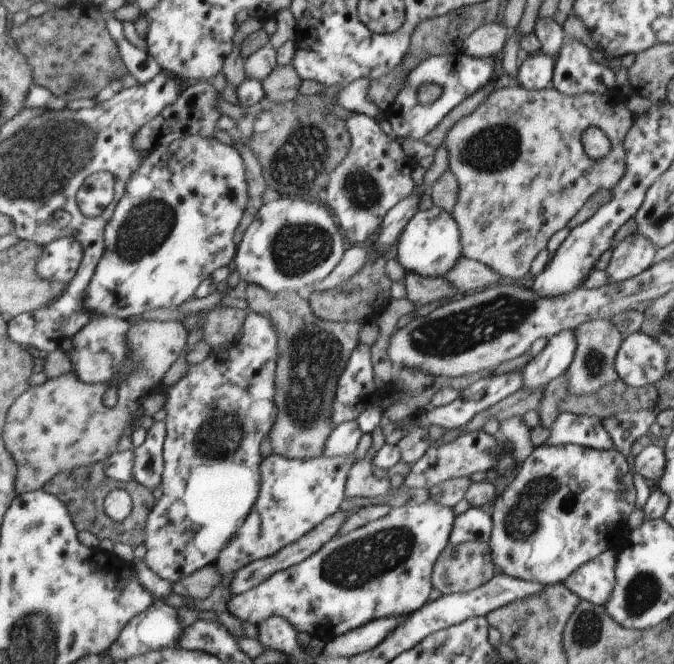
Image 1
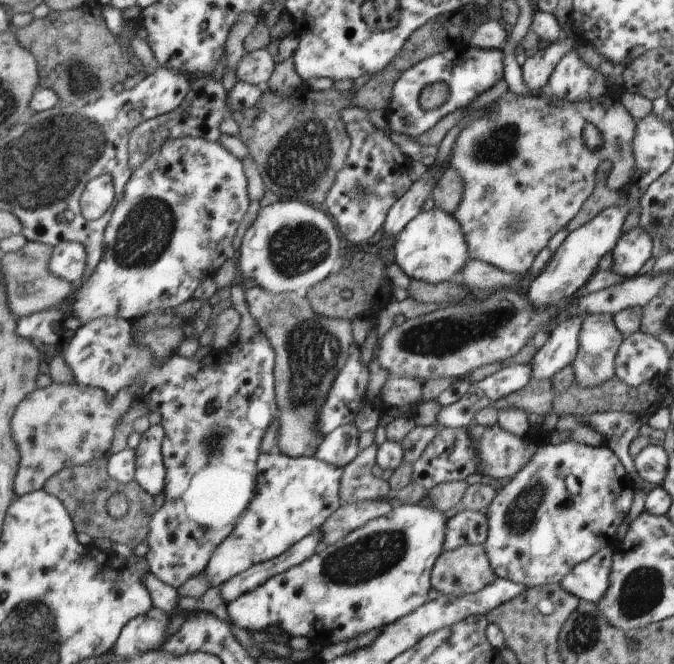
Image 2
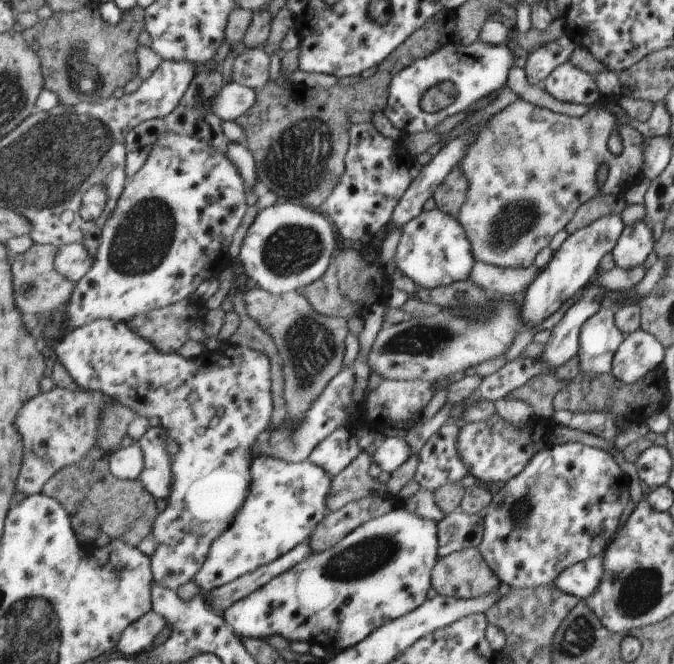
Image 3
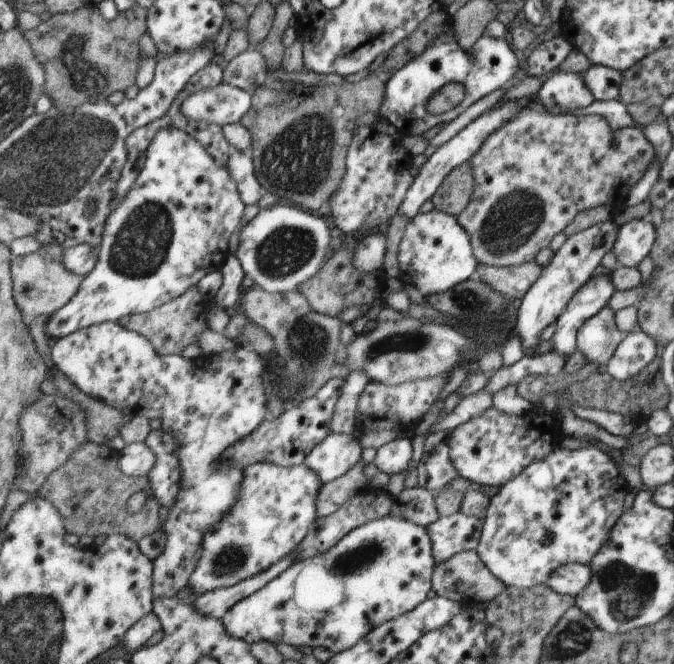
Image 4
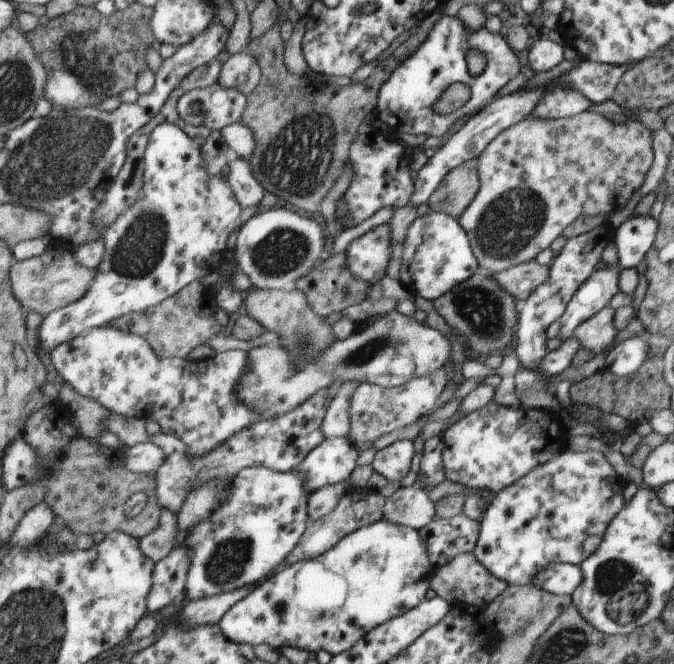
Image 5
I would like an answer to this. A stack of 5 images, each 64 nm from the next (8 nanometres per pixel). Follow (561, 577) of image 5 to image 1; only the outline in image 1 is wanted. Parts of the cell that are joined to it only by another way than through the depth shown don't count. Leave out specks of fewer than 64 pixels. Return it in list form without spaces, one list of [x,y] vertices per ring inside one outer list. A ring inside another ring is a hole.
[[[613,549],[604,551],[598,558],[589,560],[572,572],[563,584],[580,600],[604,606],[615,585],[616,553]]]

